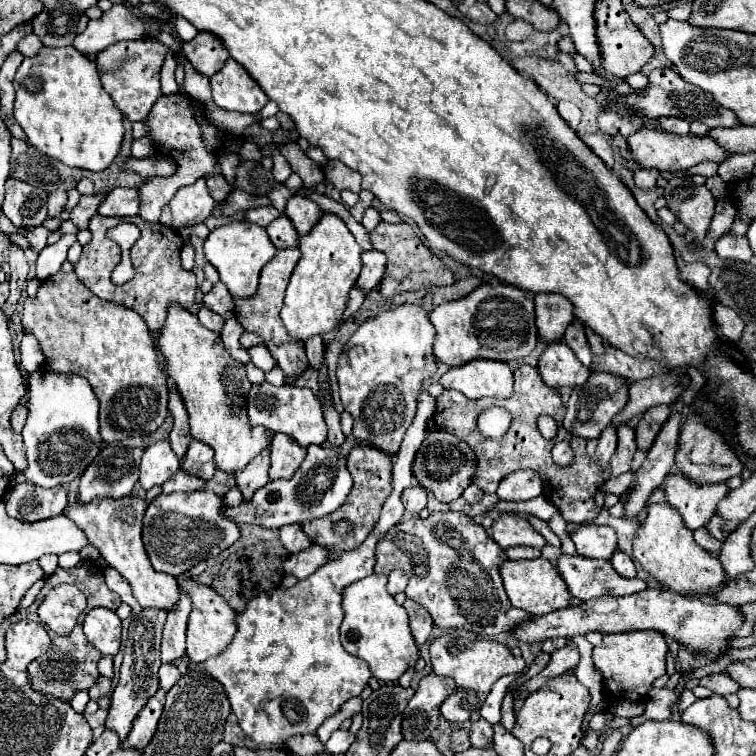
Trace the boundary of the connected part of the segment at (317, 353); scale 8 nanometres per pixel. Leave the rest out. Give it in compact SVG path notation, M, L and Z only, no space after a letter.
M311 337L311 341L307 341L305 345L307 351L307 359L309 359L309 367L319 373L319 369L323 367L323 339L321 337Z

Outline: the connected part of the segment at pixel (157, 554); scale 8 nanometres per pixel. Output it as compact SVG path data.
M193 491L193 493L161 493L155 497L143 515L143 545L153 569L179 577L189 567L205 561L213 555L219 555L229 545L239 539L239 529L235 521L223 519L219 507L223 497L211 491Z

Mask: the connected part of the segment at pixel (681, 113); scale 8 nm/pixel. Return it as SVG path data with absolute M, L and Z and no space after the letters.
M671 67L665 69L655 69L649 73L649 85L639 93L639 95L625 95L625 99L631 107L647 113L649 117L683 117L687 121L701 121L707 127L737 127L741 125L739 119L731 109L719 107L709 93L703 93L703 89L683 81L679 73L675 73Z

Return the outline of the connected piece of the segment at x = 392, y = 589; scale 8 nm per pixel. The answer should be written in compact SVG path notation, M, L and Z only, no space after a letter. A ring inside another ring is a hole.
M399 569L391 571L391 573L389 573L387 591L389 591L391 595L397 595L397 593L403 593L405 587L407 587L407 575L405 575L403 571L399 571Z

